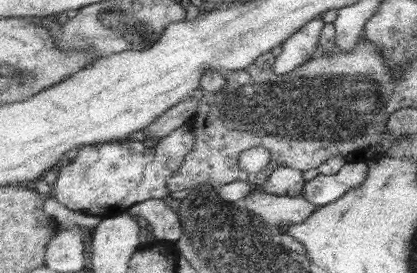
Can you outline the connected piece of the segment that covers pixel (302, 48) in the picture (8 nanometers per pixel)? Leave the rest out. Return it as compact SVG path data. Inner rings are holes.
M322 18L312 20L294 36L285 40L281 44L282 52L277 56L273 66L274 74L278 76L288 74L312 60L317 54L320 32L324 30L324 26L326 24Z

